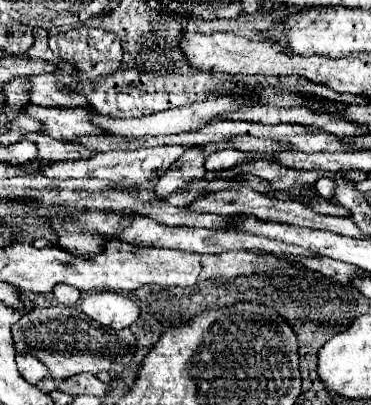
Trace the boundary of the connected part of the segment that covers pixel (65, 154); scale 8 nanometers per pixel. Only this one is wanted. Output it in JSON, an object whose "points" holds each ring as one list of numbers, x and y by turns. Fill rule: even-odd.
{"points":[[28,133,24,137,38,145,38,159,72,161,72,159,84,159,90,155,90,151,86,147,80,147,78,143,72,143,72,141,54,139,54,137,42,135,42,133]]}

